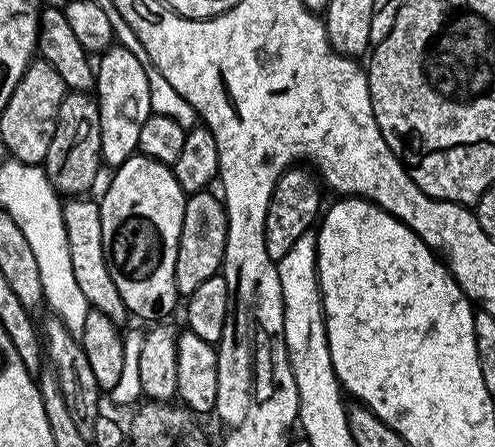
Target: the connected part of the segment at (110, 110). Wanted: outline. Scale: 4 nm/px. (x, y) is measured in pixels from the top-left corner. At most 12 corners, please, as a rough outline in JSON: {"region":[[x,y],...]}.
{"region":[[116,43],[96,63],[100,157],[137,154],[152,114],[141,56]]}

